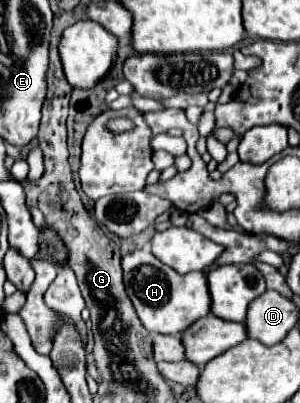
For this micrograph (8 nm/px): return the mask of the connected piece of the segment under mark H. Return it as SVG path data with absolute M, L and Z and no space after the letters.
M134 250L122 258L126 292L146 330L156 334L182 334L192 322L210 314L210 290L204 272L178 274L162 264L150 250Z

